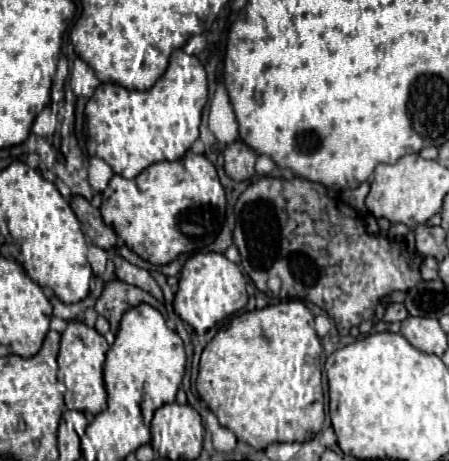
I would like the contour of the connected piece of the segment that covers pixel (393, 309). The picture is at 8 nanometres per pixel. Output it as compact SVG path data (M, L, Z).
M390 304L384 312L384 322L402 322L408 316L404 304Z

